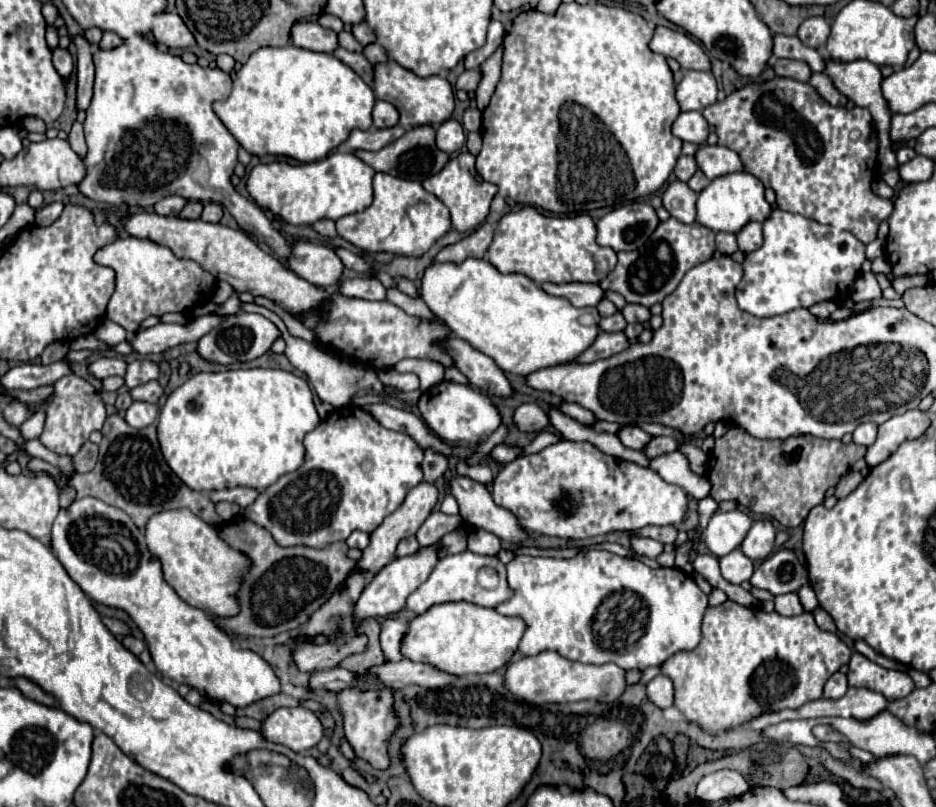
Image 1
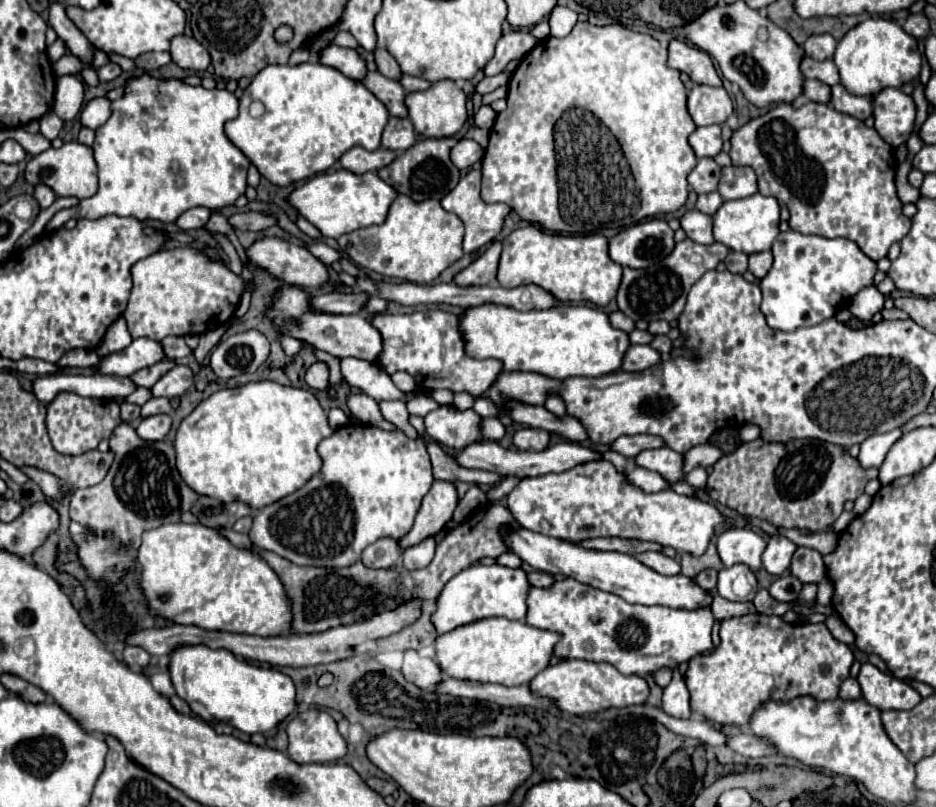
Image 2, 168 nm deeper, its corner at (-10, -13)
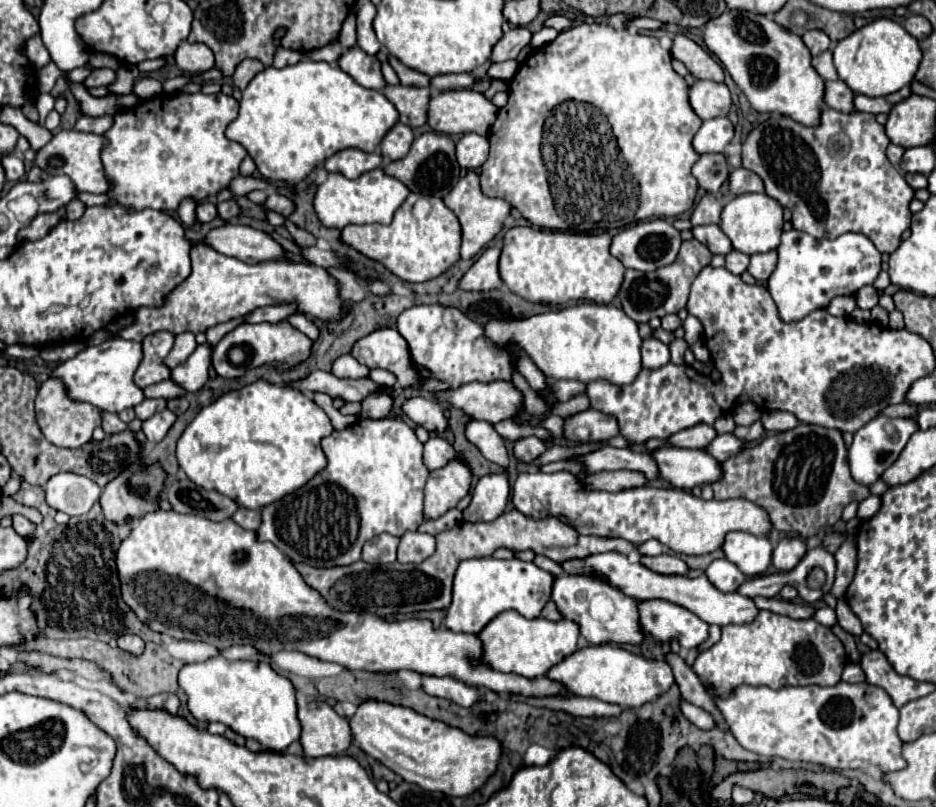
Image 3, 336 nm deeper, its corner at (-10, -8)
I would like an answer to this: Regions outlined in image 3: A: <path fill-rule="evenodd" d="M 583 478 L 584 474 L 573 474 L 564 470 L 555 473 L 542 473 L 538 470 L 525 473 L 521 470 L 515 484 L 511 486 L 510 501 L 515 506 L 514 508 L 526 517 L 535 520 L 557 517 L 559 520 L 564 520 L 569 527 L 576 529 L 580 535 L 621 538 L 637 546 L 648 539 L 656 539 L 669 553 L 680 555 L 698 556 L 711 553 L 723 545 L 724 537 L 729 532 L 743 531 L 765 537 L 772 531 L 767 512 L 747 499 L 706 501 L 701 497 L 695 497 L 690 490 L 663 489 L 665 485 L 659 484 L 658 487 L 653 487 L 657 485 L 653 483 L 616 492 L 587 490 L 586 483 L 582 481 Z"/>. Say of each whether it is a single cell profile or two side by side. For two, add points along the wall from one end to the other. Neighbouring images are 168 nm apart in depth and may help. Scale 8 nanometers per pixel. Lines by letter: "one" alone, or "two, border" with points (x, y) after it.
A: one

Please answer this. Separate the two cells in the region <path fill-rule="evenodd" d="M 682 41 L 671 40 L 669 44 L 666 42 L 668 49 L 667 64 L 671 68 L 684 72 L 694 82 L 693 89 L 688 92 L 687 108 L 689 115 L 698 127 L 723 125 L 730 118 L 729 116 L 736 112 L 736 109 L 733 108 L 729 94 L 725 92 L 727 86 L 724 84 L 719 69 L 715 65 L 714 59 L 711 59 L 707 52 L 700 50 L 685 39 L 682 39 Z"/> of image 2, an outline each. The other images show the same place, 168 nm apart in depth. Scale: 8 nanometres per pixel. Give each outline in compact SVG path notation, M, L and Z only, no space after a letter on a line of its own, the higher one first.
M682 39L682 41L671 40L669 44L666 42L669 67L684 72L696 84L721 87L724 80L714 59L711 59L707 52L700 50L687 40Z
M694 83L693 89L688 92L687 108L696 126L723 125L730 118L729 116L736 112L729 94L725 92L726 87L725 84L721 87L713 87Z

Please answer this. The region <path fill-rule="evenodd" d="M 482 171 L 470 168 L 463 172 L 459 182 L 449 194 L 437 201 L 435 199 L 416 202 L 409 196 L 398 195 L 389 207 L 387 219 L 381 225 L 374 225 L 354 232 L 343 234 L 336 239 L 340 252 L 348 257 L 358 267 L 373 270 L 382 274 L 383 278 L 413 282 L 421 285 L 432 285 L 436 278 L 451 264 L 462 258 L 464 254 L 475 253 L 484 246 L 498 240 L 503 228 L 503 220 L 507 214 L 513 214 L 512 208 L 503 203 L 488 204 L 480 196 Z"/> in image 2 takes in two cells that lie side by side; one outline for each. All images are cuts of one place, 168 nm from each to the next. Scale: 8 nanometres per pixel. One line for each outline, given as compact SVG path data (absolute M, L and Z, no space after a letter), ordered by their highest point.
M470 168L463 172L459 182L449 194L440 200L441 206L447 212L455 214L464 224L464 237L462 250L464 254L475 253L484 246L490 245L498 240L499 232L503 228L503 220L507 214L513 214L512 208L503 203L488 204L480 196L480 184L482 182L482 171L477 168Z
M398 195L383 224L348 232L336 241L339 251L363 270L373 270L391 280L432 285L446 268L464 256L463 237L463 222L455 214L445 211L440 201L416 202L409 196Z

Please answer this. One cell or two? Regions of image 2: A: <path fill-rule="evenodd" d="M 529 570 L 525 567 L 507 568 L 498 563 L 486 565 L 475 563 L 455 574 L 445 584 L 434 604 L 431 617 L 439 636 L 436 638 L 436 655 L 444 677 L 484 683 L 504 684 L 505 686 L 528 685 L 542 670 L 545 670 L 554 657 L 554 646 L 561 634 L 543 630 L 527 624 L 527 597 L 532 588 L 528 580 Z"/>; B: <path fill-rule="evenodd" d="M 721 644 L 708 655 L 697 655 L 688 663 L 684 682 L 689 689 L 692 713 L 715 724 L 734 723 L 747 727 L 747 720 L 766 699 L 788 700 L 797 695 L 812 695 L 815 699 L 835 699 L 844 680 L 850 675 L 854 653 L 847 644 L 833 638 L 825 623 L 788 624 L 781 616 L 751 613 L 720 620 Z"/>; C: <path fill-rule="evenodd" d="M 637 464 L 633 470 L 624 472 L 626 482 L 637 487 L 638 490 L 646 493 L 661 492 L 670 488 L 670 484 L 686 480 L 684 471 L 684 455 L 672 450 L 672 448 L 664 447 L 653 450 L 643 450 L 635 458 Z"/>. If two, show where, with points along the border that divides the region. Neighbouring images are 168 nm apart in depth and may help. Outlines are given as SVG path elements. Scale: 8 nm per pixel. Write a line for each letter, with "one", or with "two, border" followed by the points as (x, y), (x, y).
A: two, border (523, 621), (503, 616), (485, 617), (439, 635)
B: one
C: two, border (637, 465), (659, 473), (670, 483)

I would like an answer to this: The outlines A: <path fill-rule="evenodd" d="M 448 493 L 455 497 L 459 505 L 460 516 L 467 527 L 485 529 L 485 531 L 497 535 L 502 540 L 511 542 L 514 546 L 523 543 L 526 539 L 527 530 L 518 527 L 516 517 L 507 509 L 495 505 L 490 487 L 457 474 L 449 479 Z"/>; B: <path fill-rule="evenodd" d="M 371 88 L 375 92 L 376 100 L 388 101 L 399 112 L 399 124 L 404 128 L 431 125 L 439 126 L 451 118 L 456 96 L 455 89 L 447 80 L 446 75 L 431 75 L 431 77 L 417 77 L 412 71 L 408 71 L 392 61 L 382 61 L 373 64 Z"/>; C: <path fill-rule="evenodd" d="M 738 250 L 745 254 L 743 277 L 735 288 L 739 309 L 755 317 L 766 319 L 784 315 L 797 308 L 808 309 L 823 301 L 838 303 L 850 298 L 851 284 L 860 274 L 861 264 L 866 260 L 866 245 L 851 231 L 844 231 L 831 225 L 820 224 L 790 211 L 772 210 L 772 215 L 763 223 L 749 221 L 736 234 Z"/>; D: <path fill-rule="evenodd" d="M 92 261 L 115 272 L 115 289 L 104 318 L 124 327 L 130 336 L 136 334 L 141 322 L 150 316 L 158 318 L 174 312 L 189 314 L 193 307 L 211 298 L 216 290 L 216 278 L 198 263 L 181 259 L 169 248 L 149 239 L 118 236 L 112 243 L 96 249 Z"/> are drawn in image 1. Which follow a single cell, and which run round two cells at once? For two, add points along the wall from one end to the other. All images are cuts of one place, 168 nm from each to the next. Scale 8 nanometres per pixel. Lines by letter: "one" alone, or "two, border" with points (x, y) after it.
A: one
B: one
C: two, border (762, 223), (762, 242), (757, 248), (745, 254)
D: one

